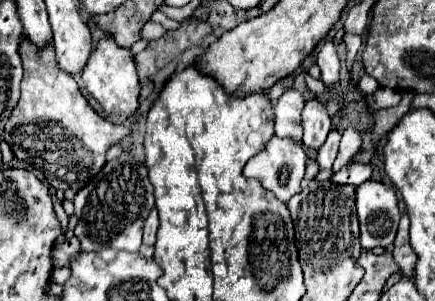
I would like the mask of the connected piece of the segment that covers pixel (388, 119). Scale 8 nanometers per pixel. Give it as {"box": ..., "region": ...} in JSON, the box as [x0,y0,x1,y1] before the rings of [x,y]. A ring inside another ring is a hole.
{"box":[374,90,416,140],"region":[[[406,90],[406,92],[402,92],[402,100],[400,100],[400,104],[398,106],[394,106],[394,108],[384,108],[384,110],[380,110],[378,114],[376,114],[376,126],[374,126],[374,140],[378,140],[382,134],[386,134],[396,122],[398,122],[398,118],[402,116],[402,114],[406,114],[408,112],[408,106],[412,104],[412,96],[414,96],[416,92],[414,90]]]}

